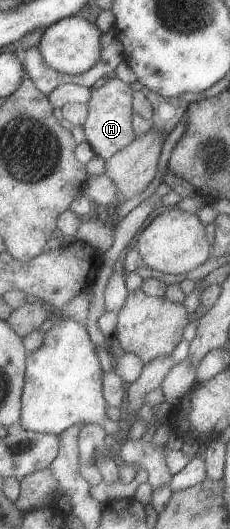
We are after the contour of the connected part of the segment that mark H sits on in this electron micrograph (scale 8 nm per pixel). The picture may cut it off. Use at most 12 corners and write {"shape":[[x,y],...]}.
{"shape":[[134,88],[95,89],[84,125],[107,162],[139,137]]}

